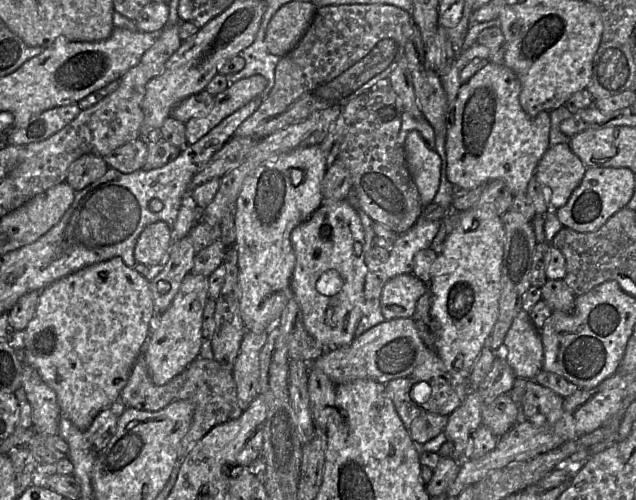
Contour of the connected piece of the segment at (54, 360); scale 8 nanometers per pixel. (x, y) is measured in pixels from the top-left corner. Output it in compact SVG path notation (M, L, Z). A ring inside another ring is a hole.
M121 257L97 263L67 275L50 284L39 293L35 314L23 333L23 360L36 369L43 381L54 390L62 416L67 418L76 428L86 431L95 417L104 409L109 408L117 400L126 386L133 365L140 355L156 322L156 313L150 290L150 280L141 275L134 267L128 267Z

